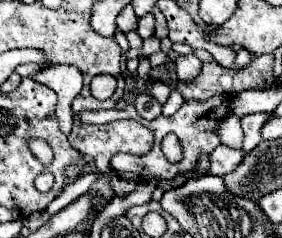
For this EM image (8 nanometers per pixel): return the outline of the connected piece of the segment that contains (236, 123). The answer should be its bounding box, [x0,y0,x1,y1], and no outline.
[218,115,244,147]

